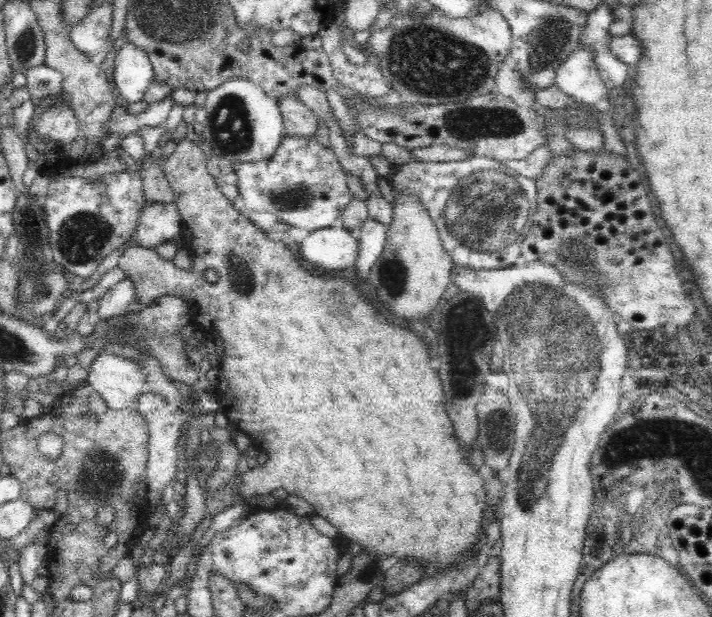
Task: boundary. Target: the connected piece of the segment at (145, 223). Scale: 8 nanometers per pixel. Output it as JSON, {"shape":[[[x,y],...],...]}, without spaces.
{"shape":[[[174,202],[147,203],[134,232],[137,245],[155,251],[164,243],[172,243],[174,236],[181,233],[182,223]]]}

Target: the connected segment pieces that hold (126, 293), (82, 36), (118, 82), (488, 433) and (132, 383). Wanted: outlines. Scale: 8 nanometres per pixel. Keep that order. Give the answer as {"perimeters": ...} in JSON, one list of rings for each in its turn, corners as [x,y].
{"perimeters":[[[[127,274],[112,288],[108,288],[101,298],[100,309],[98,310],[100,319],[129,313],[139,301],[134,283]]],[[[105,1],[69,28],[68,38],[80,53],[93,60],[107,48],[111,32],[113,5]]],[[[128,42],[119,49],[112,74],[117,98],[124,105],[142,101],[148,87],[155,81],[146,53]]],[[[486,384],[483,395],[477,404],[478,437],[476,445],[482,452],[484,466],[490,467],[490,471],[496,477],[504,477],[506,465],[514,450],[515,442],[515,416],[508,411],[509,399],[506,395],[490,388]]],[[[101,352],[92,362],[86,382],[112,410],[134,408],[139,396],[150,392],[138,364],[106,352]]]]}

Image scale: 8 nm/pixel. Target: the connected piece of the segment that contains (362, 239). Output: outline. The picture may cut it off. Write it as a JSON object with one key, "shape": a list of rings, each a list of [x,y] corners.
{"shape":[[[370,218],[358,230],[358,252],[354,264],[354,274],[356,274],[357,280],[362,280],[362,282],[369,280],[373,264],[383,253],[386,237],[387,228]]]}

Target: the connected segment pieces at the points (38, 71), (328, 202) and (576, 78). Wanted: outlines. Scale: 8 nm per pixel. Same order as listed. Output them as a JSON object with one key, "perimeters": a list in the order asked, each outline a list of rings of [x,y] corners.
{"perimeters":[[[[46,64],[28,68],[25,76],[30,97],[36,104],[46,96],[58,96],[63,91],[62,75]]],[[[283,135],[276,152],[270,158],[258,162],[232,162],[232,167],[232,173],[237,176],[239,194],[244,202],[242,212],[248,218],[255,212],[270,212],[276,217],[276,222],[306,230],[309,234],[339,224],[343,210],[354,198],[346,185],[346,174],[334,149],[331,146],[323,146],[314,136],[302,138]]],[[[580,41],[555,72],[559,89],[581,104],[594,104],[608,94],[593,56],[593,48]]]]}

